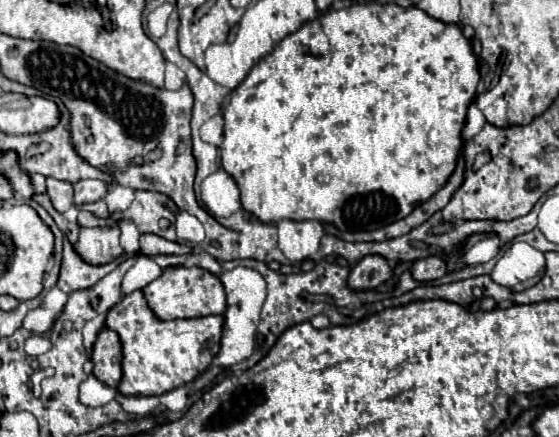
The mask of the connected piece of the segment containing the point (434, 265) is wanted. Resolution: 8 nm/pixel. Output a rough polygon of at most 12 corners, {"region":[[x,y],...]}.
{"region":[[427,256],[413,264],[419,282],[431,282],[447,272],[441,256]]}

